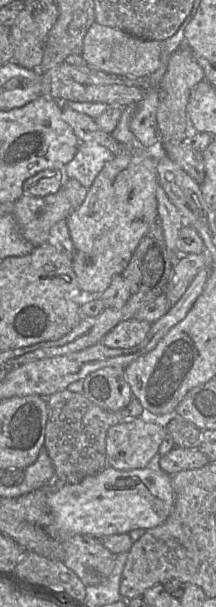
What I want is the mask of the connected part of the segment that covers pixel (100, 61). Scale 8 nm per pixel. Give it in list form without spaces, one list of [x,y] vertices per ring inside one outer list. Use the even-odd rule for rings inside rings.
[[[93,22],[83,39],[82,58],[86,65],[107,73],[128,76],[149,76],[161,66],[163,41],[137,38],[120,29]]]

